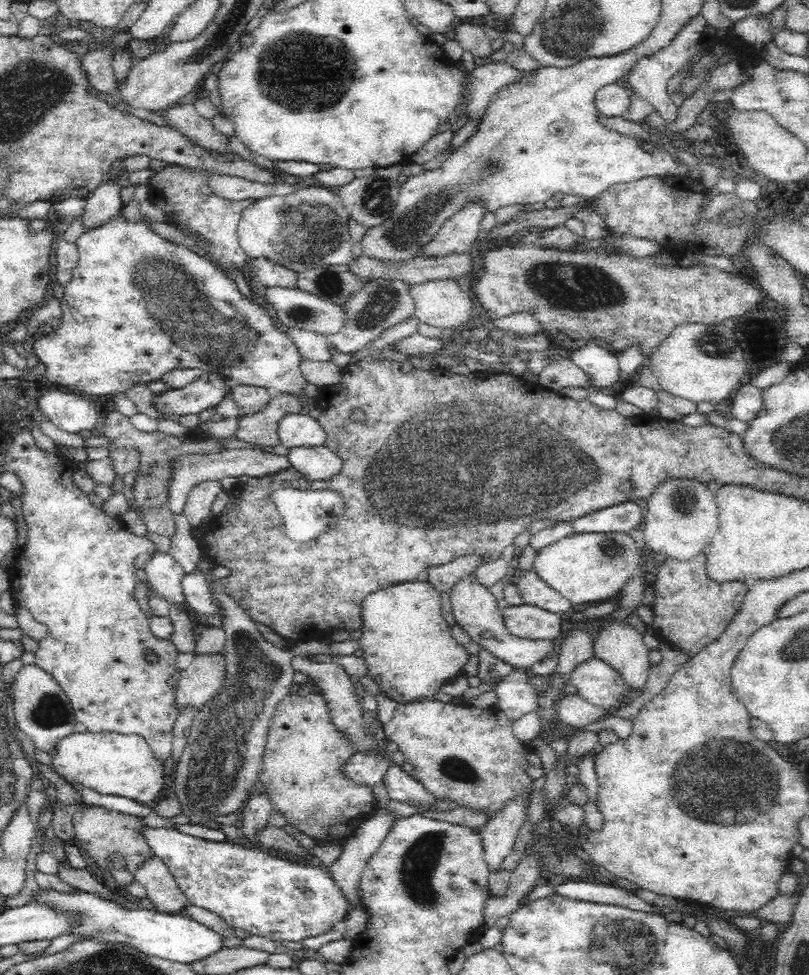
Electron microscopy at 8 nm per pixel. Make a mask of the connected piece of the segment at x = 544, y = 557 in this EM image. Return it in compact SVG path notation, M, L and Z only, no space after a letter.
M625 532L573 534L541 551L534 569L551 588L571 604L603 602L616 598L640 564L639 546Z

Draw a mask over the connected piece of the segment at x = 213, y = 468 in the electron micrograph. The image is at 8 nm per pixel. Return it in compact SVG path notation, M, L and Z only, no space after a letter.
M244 446L239 449L218 449L209 453L186 453L176 455L169 466L169 481L167 482L167 505L172 514L182 514L190 490L195 484L205 480L222 480L228 476L250 476L262 478L264 476L292 470L292 463L287 456L254 449L254 446Z

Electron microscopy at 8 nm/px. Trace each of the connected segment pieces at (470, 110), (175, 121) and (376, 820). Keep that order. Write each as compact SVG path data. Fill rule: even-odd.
M491 61L476 66L471 73L473 85L471 98L463 112L470 117L470 121L484 117L500 89L510 84L521 84L527 79L530 81L535 72L537 70L524 71L512 68L505 61Z
M190 104L171 106L162 113L164 115L164 119L166 119L165 126L168 128L174 128L175 130L183 132L183 134L186 134L193 142L198 142L201 146L206 147L208 150L224 151L229 152L229 154L234 154L234 152L230 150L227 136L217 132L215 126L212 124L212 121L204 119L200 116L195 110L195 106L191 106Z
M388 807L378 808L366 822L363 822L357 828L353 836L344 843L342 854L330 866L329 873L340 883L344 894L348 896L350 910L356 908L358 902L358 880L365 869L368 859L380 848L382 841L385 840L385 837L391 832L392 826L396 824L396 820L400 817L400 815L396 815L396 811L392 811Z

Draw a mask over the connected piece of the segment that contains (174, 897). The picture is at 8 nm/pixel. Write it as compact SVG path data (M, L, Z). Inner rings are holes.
M156 856L136 870L134 878L146 888L145 906L162 914L176 914L187 903L168 867Z

